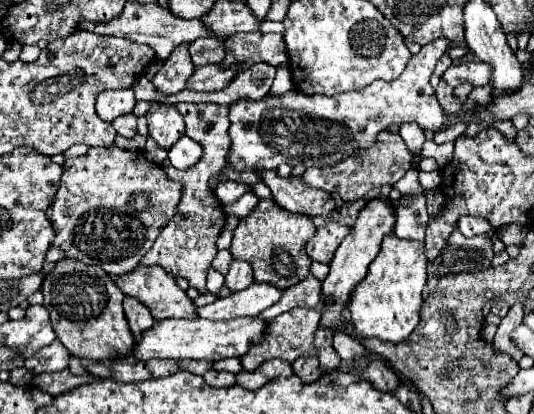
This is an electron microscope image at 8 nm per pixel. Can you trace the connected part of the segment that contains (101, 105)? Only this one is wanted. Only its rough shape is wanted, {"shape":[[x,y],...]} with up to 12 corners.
{"shape":[[104,90],[96,112],[104,122],[132,112],[134,92]]}

